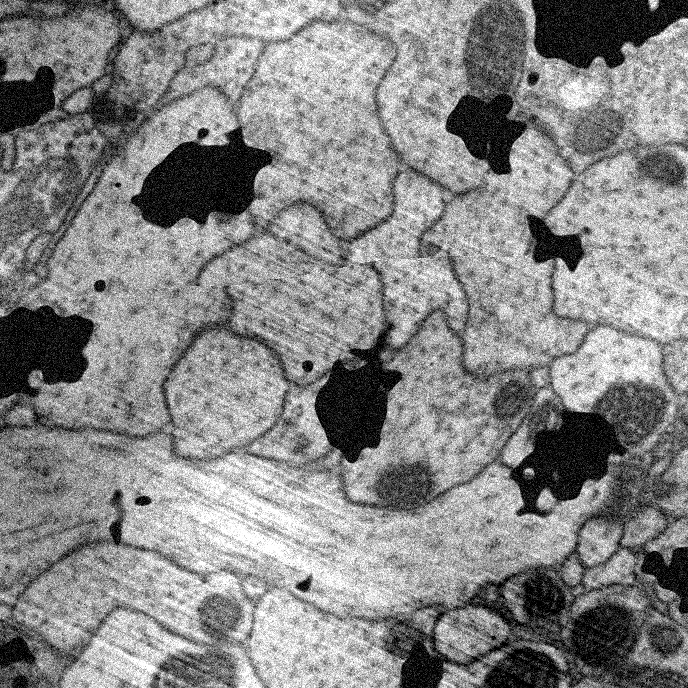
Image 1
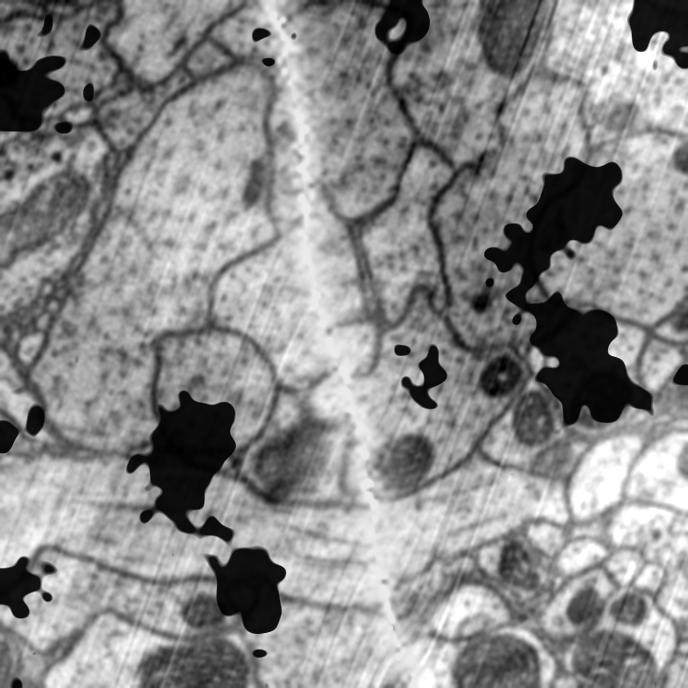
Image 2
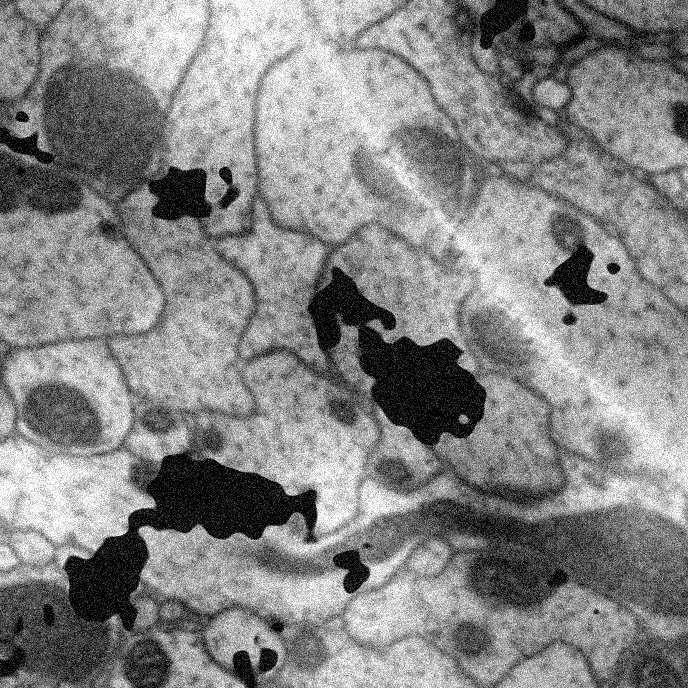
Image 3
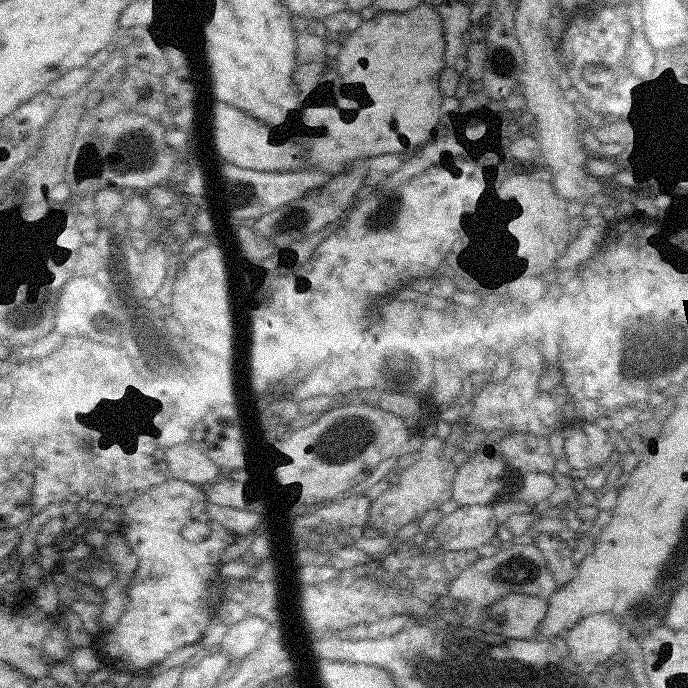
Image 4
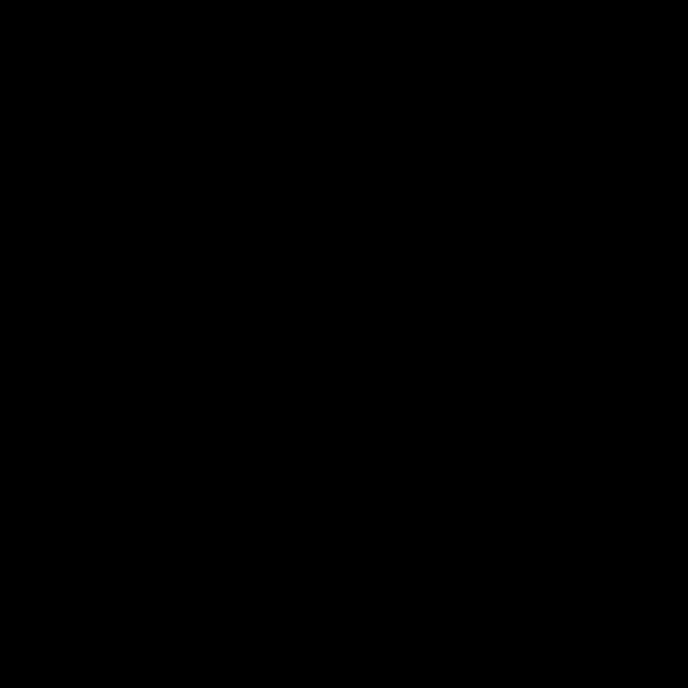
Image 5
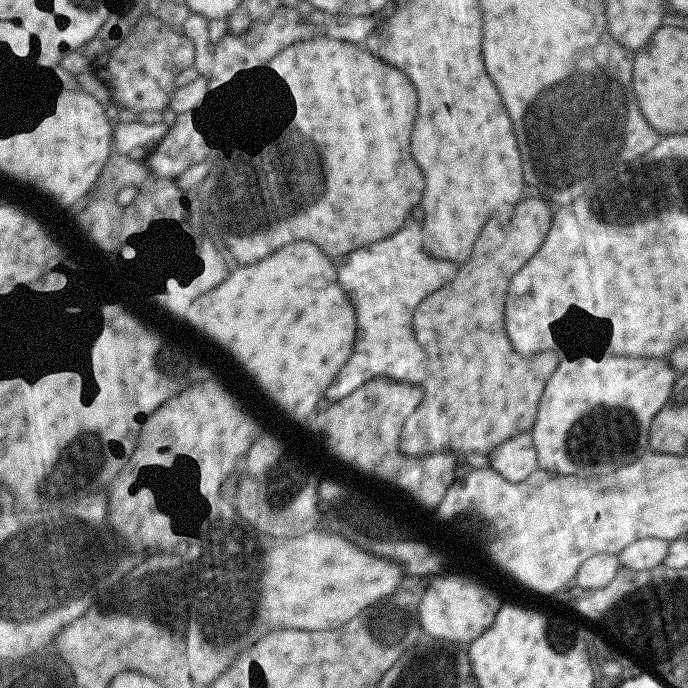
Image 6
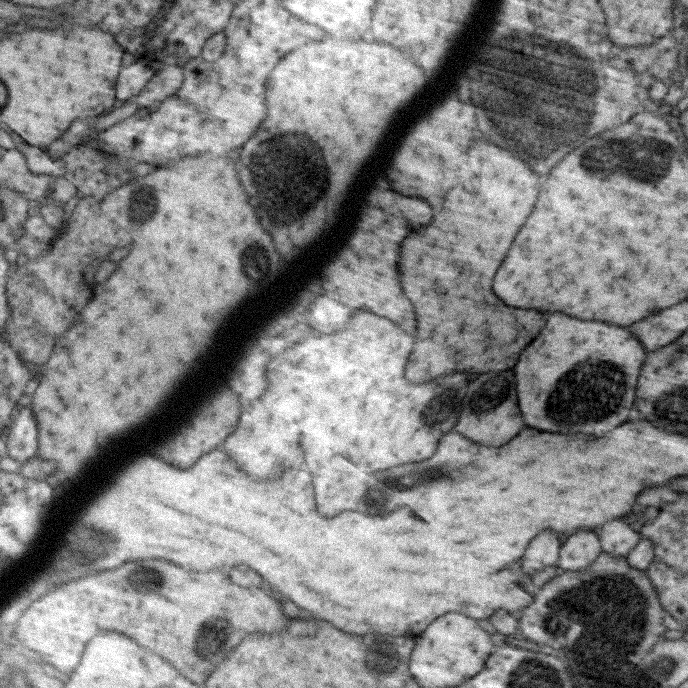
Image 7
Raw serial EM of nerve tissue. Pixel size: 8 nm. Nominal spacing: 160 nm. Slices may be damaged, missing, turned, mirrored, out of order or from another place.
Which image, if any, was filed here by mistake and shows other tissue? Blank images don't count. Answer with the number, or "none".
4

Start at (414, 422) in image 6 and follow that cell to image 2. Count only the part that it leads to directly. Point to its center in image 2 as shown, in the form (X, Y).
(485, 220)

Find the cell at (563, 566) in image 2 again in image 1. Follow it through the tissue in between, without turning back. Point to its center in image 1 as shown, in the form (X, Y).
(618, 569)

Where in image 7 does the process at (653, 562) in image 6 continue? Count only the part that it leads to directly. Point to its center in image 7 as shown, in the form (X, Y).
(617, 539)

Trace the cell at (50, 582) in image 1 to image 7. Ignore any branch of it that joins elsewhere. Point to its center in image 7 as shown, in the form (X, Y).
(192, 619)

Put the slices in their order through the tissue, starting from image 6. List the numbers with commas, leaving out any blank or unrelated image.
6, 3, 7, 1, 2

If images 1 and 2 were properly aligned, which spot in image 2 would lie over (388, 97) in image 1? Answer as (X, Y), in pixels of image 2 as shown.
(400, 84)

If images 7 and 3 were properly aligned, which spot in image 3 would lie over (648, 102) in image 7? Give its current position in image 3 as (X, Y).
(0, 120)

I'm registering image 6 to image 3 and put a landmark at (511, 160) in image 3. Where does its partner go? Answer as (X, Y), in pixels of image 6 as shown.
(161, 195)

